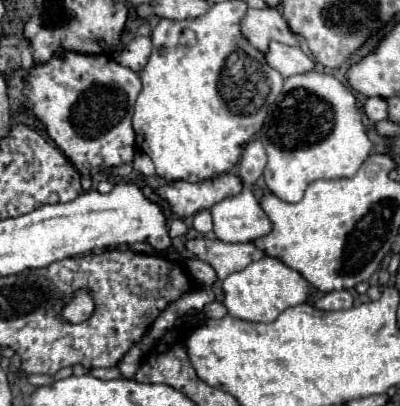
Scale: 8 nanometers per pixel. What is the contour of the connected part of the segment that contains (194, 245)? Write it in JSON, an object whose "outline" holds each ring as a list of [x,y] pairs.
{"outline":[[[205,237],[187,239],[185,247],[195,257],[199,257],[201,261],[209,263],[215,269],[217,281],[212,285],[212,289],[216,300],[221,303],[224,299],[224,293],[221,289],[223,279],[235,271],[245,269],[251,261],[257,261],[265,255],[253,243],[223,243],[219,239],[205,239]]]}

